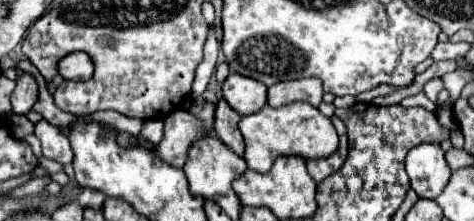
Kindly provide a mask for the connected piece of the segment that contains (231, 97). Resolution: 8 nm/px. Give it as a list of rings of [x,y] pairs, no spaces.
[[[232,73],[224,81],[222,95],[226,103],[240,115],[252,115],[266,105],[266,85],[260,85],[260,81],[252,81],[238,73]]]

